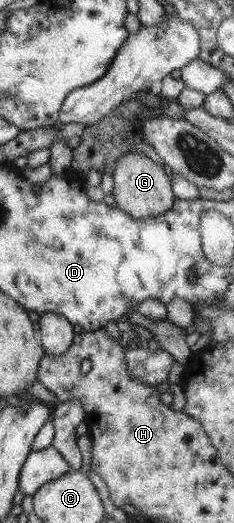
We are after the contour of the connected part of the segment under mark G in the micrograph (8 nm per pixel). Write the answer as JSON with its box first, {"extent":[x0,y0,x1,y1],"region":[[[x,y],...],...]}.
{"extent":[113,152,175,220],"region":[[[141,152],[125,153],[116,160],[113,175],[113,197],[117,202],[117,208],[126,215],[137,220],[160,215],[172,209],[175,202],[172,193],[171,178],[164,172],[161,164],[153,162],[151,158]]]}

